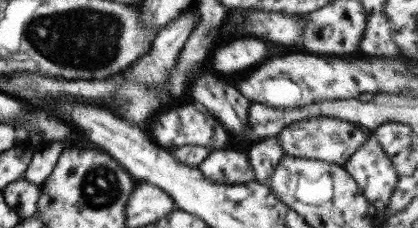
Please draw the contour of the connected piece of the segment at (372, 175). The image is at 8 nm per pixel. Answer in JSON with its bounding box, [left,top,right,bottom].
[342,134,398,211]

